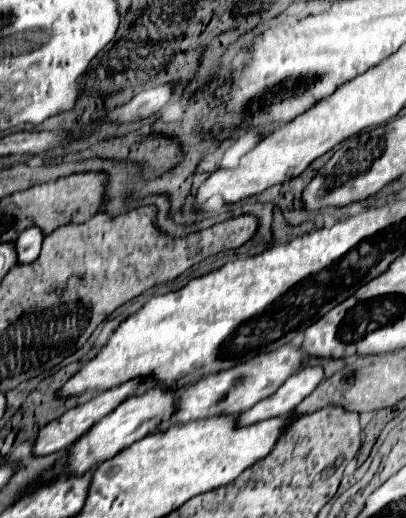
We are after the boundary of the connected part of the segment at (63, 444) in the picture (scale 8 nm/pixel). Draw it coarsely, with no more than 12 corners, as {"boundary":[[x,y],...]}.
{"boundary":[[140,380],[106,390],[38,432],[32,454],[68,448],[138,392]]}

